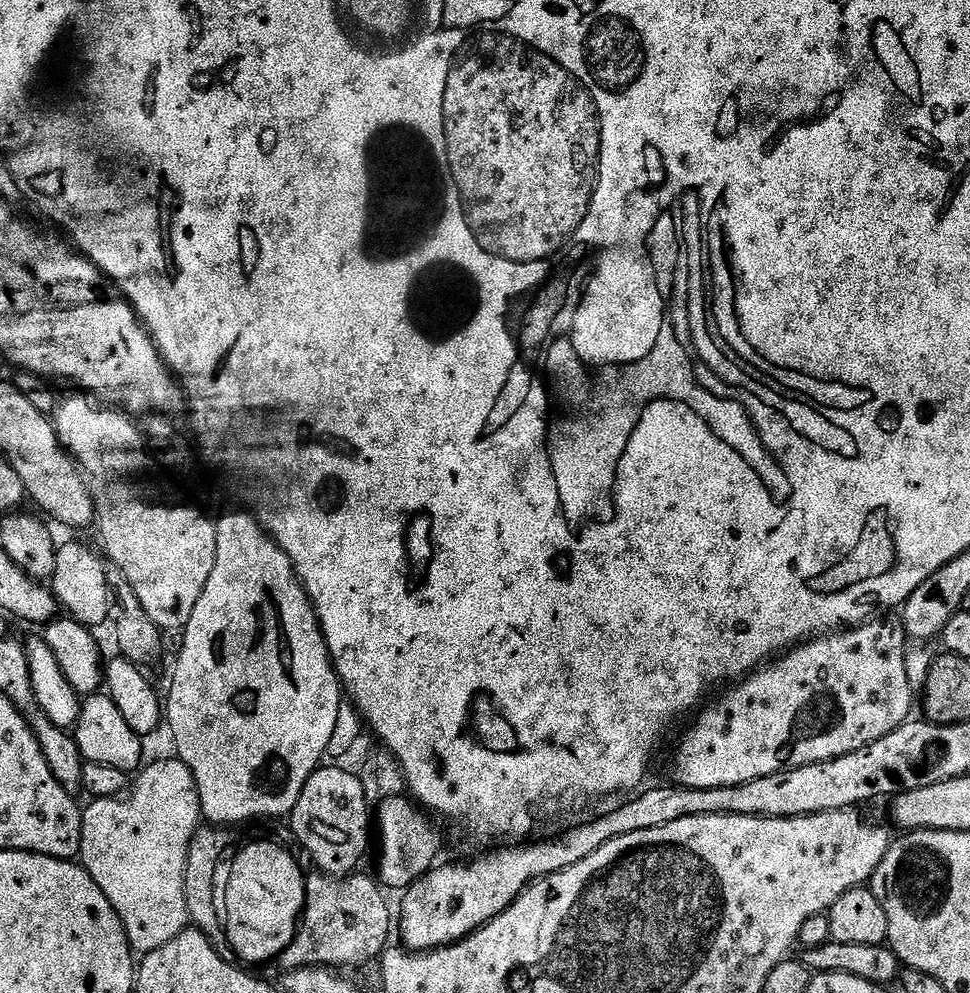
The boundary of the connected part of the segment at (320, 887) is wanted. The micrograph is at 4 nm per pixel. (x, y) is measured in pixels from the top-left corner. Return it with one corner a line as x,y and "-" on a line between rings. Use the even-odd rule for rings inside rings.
319,870
312,872
310,877
310,904
308,904
308,916
304,922
304,932
300,936
300,942
286,954
284,962
290,964
290,972
296,972
300,968
330,968
333,970
348,970
344,968
360,968
371,960
379,961
389,947
388,935
394,932
394,912
388,909
388,900
383,896
381,885
375,879
368,876
353,874
343,878
327,875
-
306,950
312,950
312,961
302,962
296,958
296,952
302,954

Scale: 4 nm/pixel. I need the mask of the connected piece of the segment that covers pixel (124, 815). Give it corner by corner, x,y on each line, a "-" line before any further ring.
178,758
171,759
160,760
157,764
152,765
149,763
135,777
130,791
123,798
93,799
91,801
93,804
89,808
85,807
82,812
82,838
80,839
79,863
88,871
90,878
94,878
94,882
98,882
98,890
102,890
102,894
106,894
110,906
114,906
114,910
124,927
124,932
128,935
128,945
132,947
133,953
136,954
147,954
158,950
162,946
166,946
166,942
178,938
178,934
182,934
190,924
188,895
186,894
186,886
184,885
184,875
188,869
188,851
192,849
192,839
194,839
202,824
200,795
198,794
198,786
194,782
194,774
190,770
190,766
186,766

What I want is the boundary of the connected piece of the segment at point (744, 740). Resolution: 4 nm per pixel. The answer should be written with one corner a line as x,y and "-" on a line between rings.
873,618
867,624
797,644
771,666
761,666
743,682
729,687
717,704
699,713
696,725
685,734
676,752
675,783
686,788
738,786
754,778
854,754
854,750
878,742
900,727
913,715
914,691
906,678
904,657
906,633
899,619
884,619
888,618

